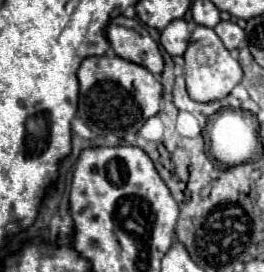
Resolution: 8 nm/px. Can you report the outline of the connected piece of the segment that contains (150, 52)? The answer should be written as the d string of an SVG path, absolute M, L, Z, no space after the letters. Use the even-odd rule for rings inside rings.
M125 16L113 18L107 28L107 38L111 50L117 56L145 66L155 76L163 72L165 64L159 46L137 18L125 18Z

